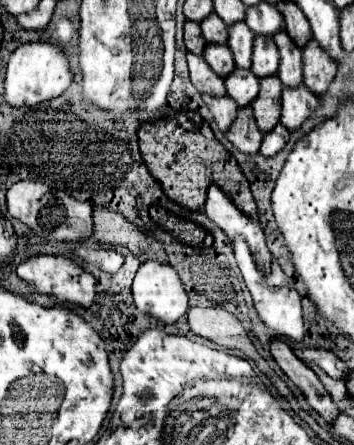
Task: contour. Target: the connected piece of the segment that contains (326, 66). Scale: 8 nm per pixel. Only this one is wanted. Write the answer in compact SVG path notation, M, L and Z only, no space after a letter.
M314 38L308 40L308 44L302 48L302 54L304 54L302 56L304 86L308 86L316 94L326 92L338 68L336 60L330 60L330 56L326 56L326 52L320 48L320 44Z

